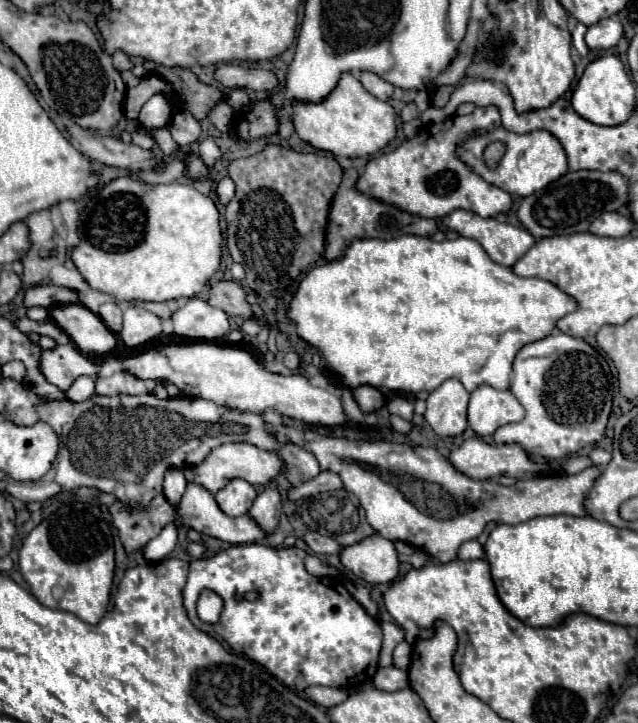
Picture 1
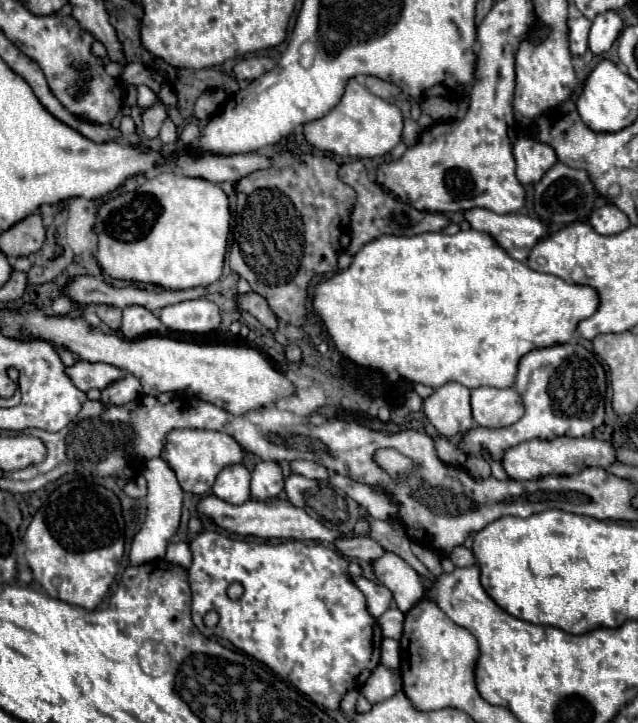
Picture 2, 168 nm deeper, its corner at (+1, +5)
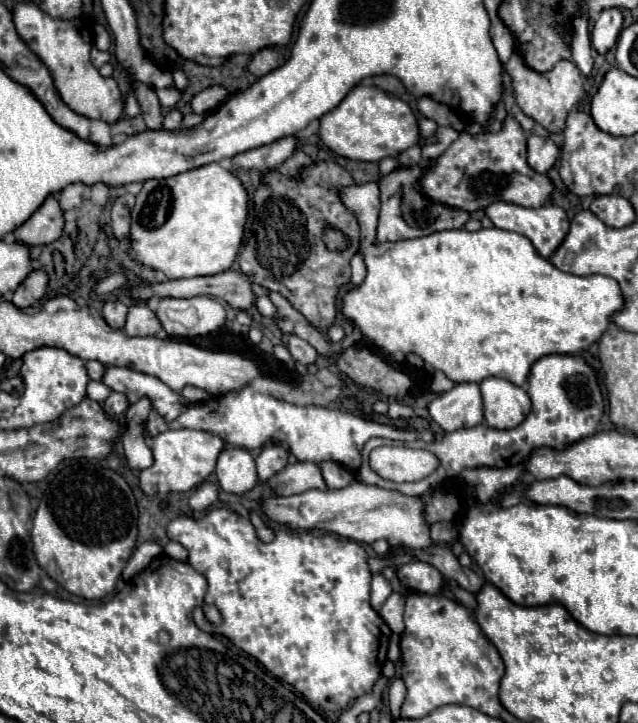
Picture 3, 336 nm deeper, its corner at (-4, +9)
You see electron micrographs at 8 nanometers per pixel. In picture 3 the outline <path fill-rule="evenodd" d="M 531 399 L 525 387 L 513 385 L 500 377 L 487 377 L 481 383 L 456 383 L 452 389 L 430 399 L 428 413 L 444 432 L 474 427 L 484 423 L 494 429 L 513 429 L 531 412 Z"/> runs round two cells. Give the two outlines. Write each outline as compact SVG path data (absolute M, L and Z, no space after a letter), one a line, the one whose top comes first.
M487 377L478 383L482 397L484 424L494 429L513 429L531 412L531 399L525 387L513 385L500 377Z
M456 383L452 389L430 399L428 413L444 432L484 423L478 383Z

